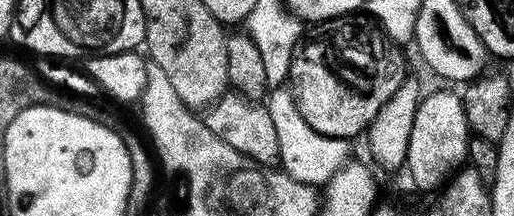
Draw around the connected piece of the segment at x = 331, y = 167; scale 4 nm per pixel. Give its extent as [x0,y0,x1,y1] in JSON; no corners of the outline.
[266,87,350,188]

